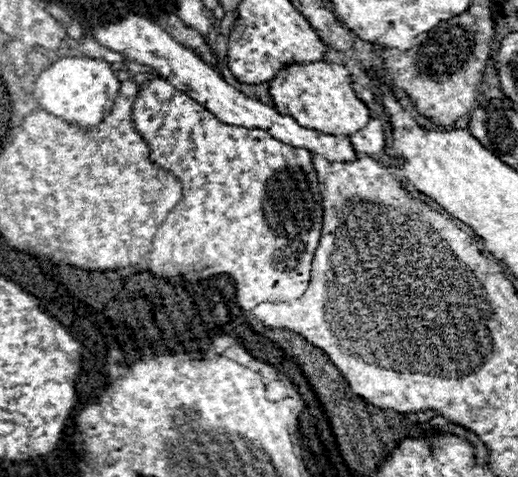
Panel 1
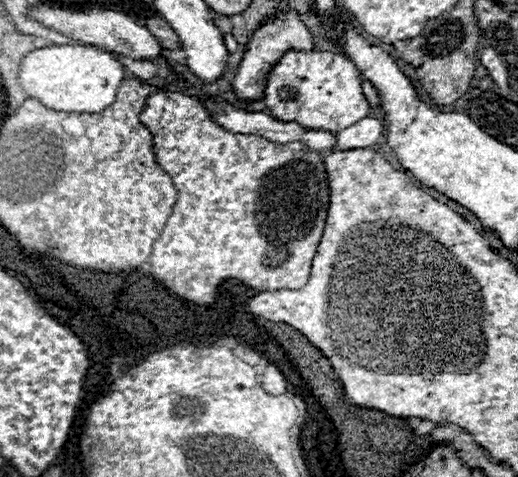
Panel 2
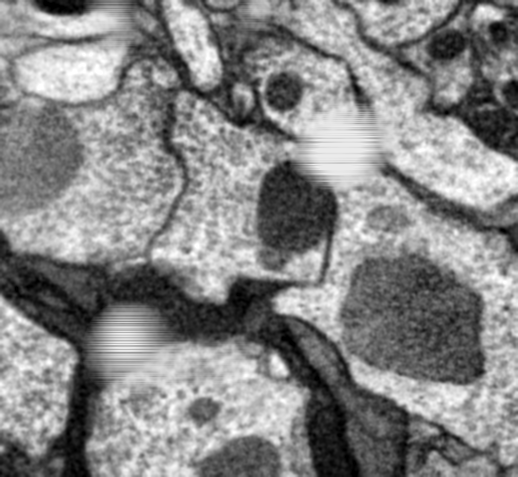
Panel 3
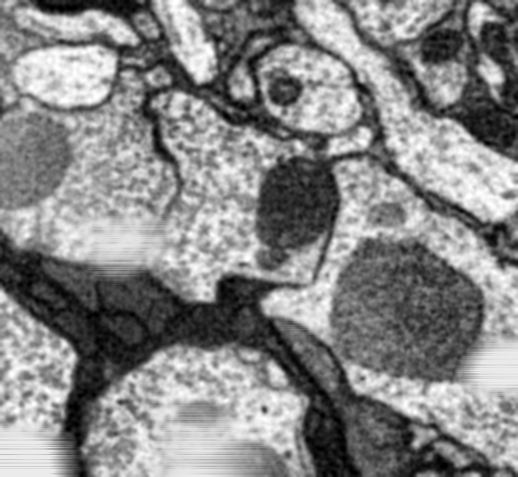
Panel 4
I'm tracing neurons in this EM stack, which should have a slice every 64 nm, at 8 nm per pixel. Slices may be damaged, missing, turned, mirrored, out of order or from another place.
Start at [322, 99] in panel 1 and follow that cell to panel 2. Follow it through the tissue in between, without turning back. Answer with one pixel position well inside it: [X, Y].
[322, 90]

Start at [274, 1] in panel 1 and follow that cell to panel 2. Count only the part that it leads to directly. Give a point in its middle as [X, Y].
[271, 41]

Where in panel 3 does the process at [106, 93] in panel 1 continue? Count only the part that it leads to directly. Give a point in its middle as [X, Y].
[66, 72]

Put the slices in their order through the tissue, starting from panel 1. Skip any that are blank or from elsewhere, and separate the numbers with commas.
1, 2, 4, 3

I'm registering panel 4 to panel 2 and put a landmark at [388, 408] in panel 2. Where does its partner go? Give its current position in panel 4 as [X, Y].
[387, 405]

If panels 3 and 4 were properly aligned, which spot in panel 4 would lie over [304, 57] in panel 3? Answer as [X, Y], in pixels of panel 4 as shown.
[304, 54]

